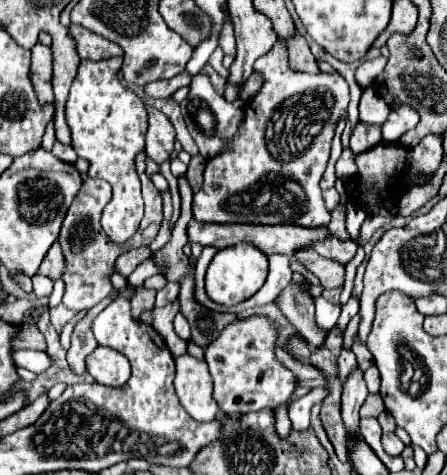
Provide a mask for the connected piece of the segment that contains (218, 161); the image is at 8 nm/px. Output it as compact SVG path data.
M279 39L273 49L255 61L255 71L261 73L263 85L259 93L245 103L245 117L237 135L227 143L219 155L211 157L205 167L205 183L193 195L193 217L197 221L213 223L299 223L303 227L327 225L331 215L321 197L321 175L329 161L331 139L341 117L347 113L349 87L341 73L309 75L289 67L289 53Z

